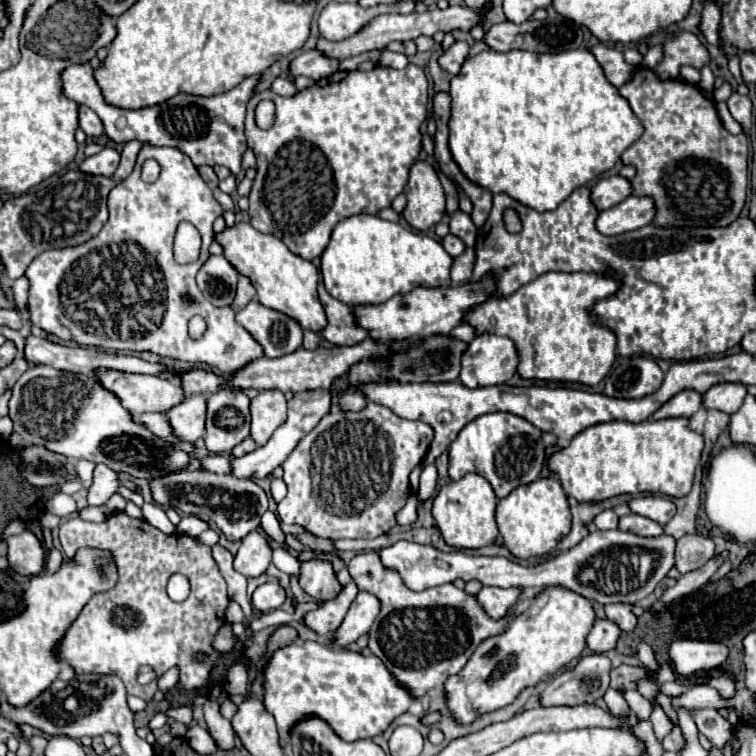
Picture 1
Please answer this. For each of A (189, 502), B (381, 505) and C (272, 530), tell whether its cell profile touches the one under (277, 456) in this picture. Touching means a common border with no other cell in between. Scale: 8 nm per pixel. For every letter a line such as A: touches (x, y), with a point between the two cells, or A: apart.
A: touches (239, 477)
B: touches (304, 436)
C: apart

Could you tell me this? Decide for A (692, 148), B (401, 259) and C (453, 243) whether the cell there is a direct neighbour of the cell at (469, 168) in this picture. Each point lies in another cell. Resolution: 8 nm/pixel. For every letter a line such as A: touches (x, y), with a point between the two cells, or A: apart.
A: touches (636, 117)
B: apart
C: apart

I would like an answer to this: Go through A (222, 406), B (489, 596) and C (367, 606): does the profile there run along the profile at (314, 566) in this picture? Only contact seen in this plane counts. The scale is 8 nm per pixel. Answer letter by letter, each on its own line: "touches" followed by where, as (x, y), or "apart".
A: apart
B: apart
C: apart

